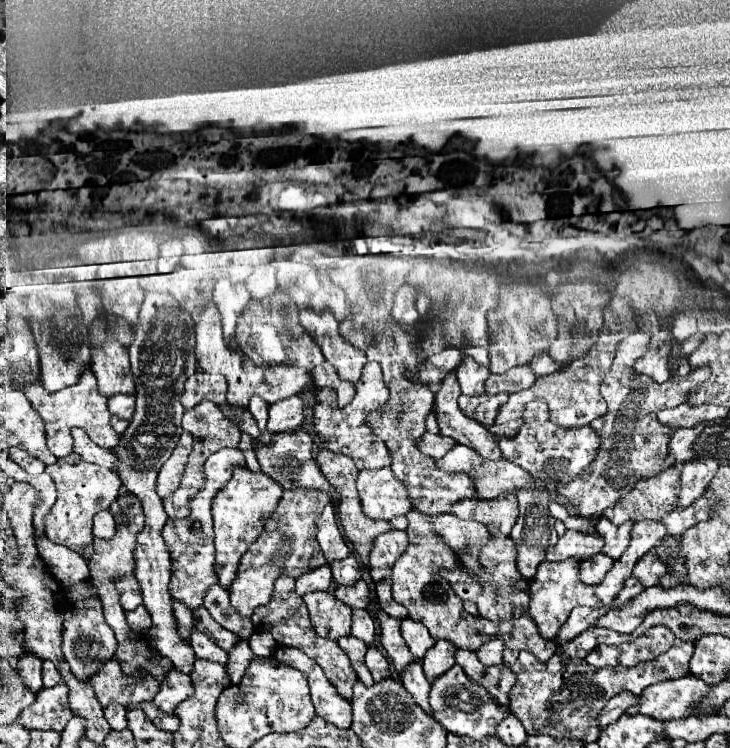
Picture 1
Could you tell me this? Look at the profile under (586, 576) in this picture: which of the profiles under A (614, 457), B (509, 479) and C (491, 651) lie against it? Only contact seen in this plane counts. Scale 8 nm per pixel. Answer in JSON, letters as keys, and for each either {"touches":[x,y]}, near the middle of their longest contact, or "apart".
{"A":"apart","B":"apart","C":"apart"}

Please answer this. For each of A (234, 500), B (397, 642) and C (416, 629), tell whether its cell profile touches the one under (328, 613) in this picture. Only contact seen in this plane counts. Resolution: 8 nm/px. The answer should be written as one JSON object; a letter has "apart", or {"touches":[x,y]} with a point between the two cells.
{"A":"apart","B":"apart","C":"apart"}

